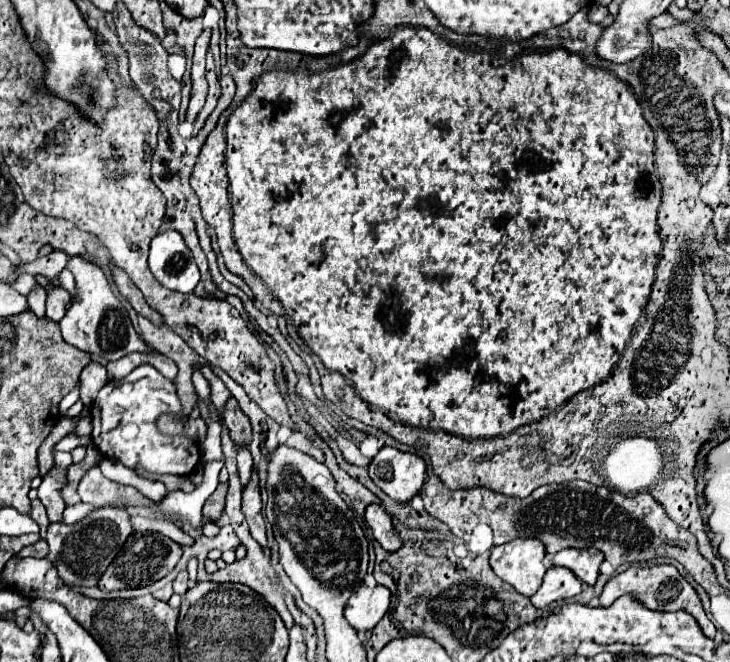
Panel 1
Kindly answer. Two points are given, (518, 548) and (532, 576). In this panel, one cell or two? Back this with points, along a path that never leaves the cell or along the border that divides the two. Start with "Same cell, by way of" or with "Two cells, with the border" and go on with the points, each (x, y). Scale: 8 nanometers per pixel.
Same cell, by way of (526, 559)

